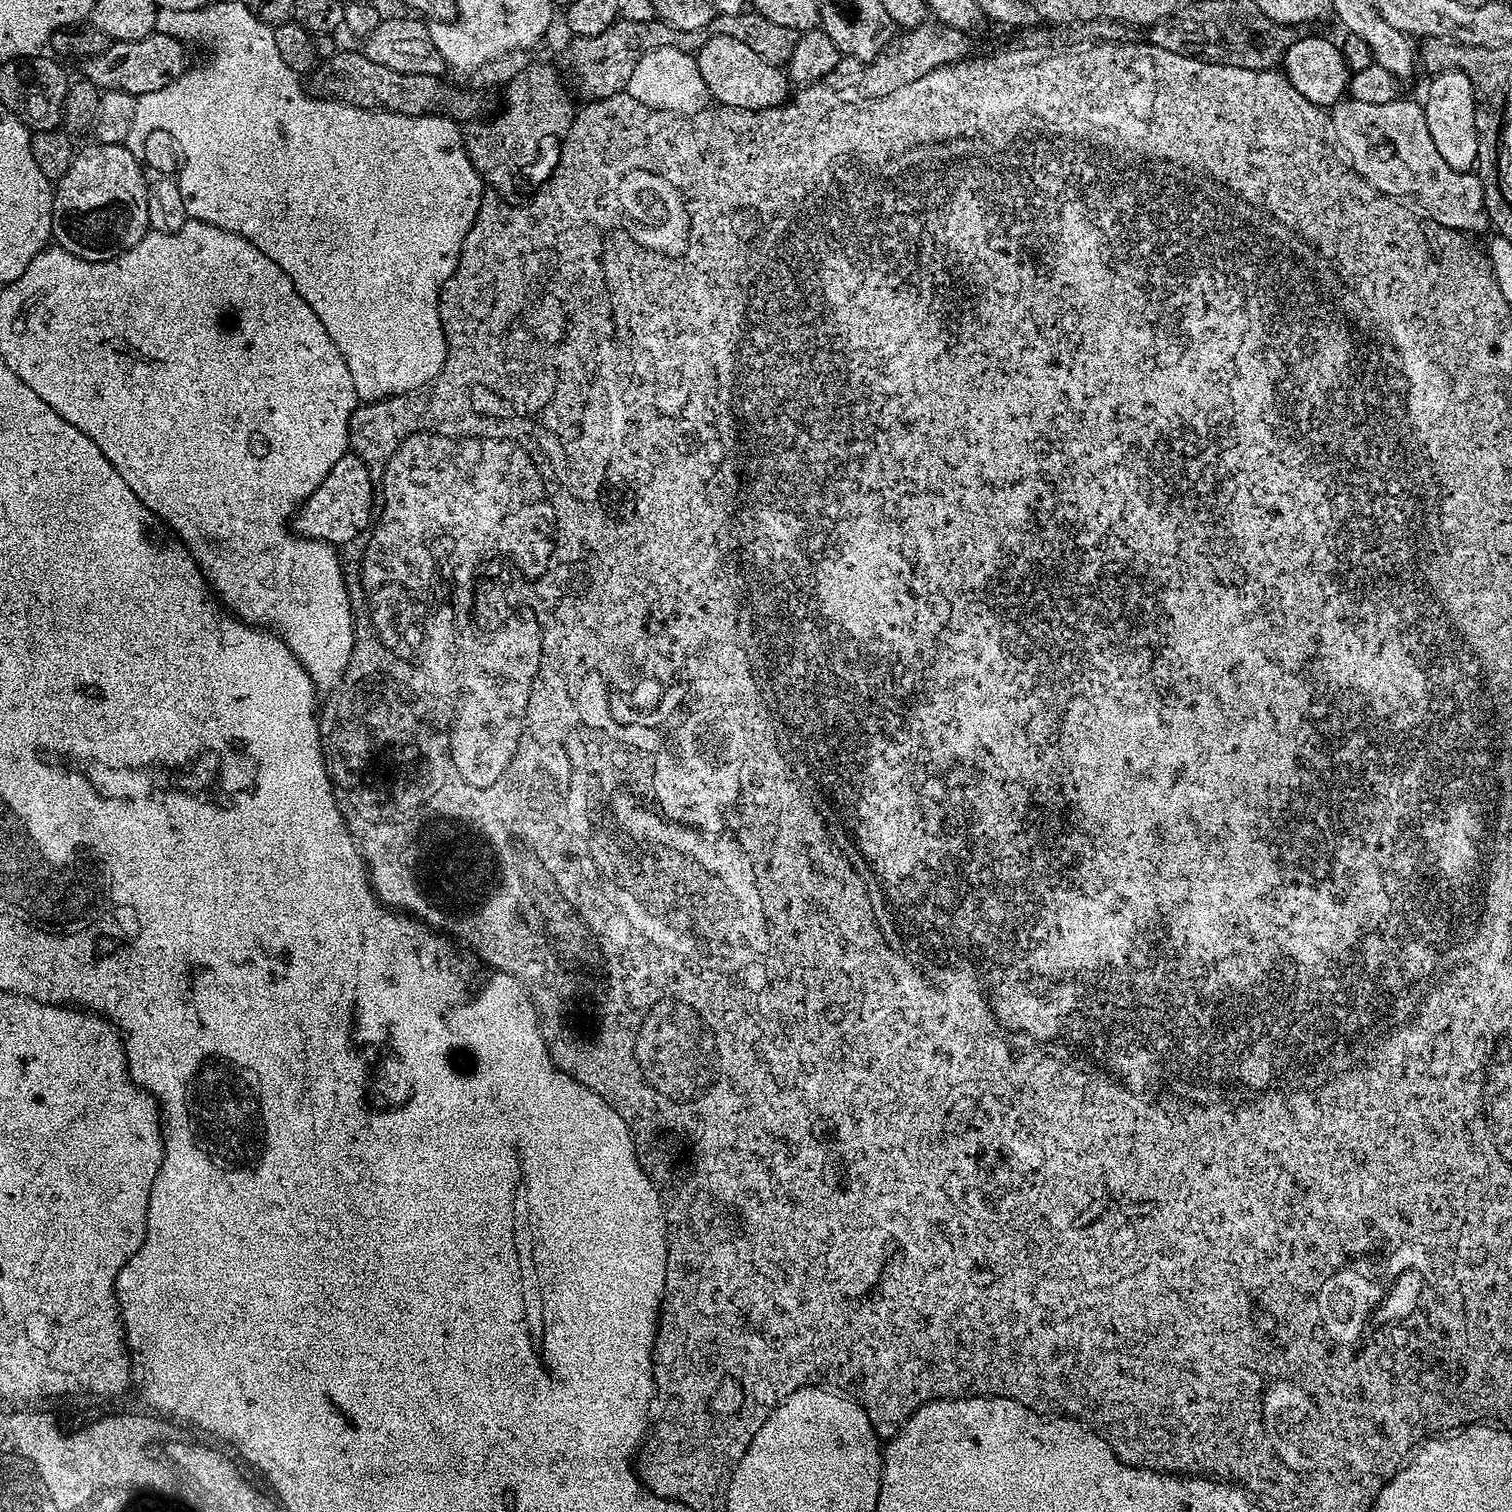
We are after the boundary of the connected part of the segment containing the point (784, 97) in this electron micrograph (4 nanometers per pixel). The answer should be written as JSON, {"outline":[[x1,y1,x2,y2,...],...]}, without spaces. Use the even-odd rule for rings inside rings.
{"outline":[[709,35,705,44,695,53,694,63,702,74,709,97,717,105,757,112,783,104,789,99,790,81,785,69,754,54,754,50,750,50,750,46,746,46,739,35]]}

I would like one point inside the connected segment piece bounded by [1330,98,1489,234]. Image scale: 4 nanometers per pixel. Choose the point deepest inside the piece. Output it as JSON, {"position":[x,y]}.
{"position":[1389,145]}

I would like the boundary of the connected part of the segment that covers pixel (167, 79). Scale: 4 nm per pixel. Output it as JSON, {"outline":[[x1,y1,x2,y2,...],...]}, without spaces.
{"outline":[[155,31,146,38,109,43,105,52,89,56,83,61,82,76,101,90,122,90,126,94,138,97,150,94,154,90,162,90,162,86,170,86,170,82,189,71,187,51,189,52,189,49,183,40,175,40,172,36]]}

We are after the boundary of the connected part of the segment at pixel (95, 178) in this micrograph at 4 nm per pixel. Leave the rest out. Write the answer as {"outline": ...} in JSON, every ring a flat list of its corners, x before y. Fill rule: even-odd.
{"outline":[[91,142,77,151,70,170,55,181,52,240,90,263,106,262,134,246,149,232,148,186,141,161,124,144]]}

